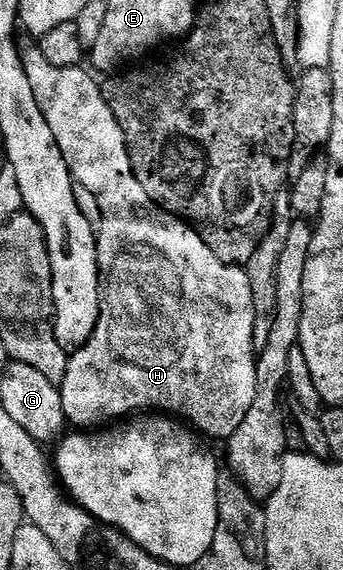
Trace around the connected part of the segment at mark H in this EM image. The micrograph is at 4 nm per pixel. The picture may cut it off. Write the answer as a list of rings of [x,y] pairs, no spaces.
[[[35,41],[23,43],[20,59],[26,68],[26,77],[30,79],[30,88],[34,88],[34,100],[38,100],[38,108],[42,108],[42,116],[46,116],[46,124],[50,124],[50,132],[54,132],[54,140],[66,160],[68,171],[72,173],[73,183],[86,188],[89,192],[94,192],[94,200],[98,200],[98,208],[102,212],[102,220],[96,236],[98,268],[100,269],[100,315],[96,331],[92,333],[90,340],[81,350],[75,351],[69,357],[64,379],[58,383],[65,419],[71,425],[73,422],[76,425],[73,427],[76,428],[100,428],[105,424],[112,424],[117,420],[139,415],[136,414],[139,410],[148,410],[144,412],[163,412],[165,415],[183,420],[193,431],[199,432],[205,439],[227,440],[232,438],[234,432],[238,432],[238,424],[242,424],[242,420],[246,420],[246,412],[250,412],[250,404],[254,404],[258,388],[258,376],[256,375],[258,350],[254,346],[254,294],[250,288],[247,269],[228,266],[222,260],[218,260],[218,256],[214,256],[214,252],[210,252],[210,248],[204,243],[202,236],[195,228],[177,218],[176,215],[168,213],[167,210],[160,209],[149,200],[145,190],[142,189],[142,184],[138,184],[138,180],[134,176],[128,149],[122,136],[122,128],[118,128],[118,120],[114,120],[114,112],[110,112],[110,108],[106,104],[101,83],[99,81],[96,83],[91,78],[93,75],[87,69],[84,71],[84,68],[80,66],[54,68],[54,64],[50,64],[50,60],[46,60],[46,56],[42,56],[39,45]]]

